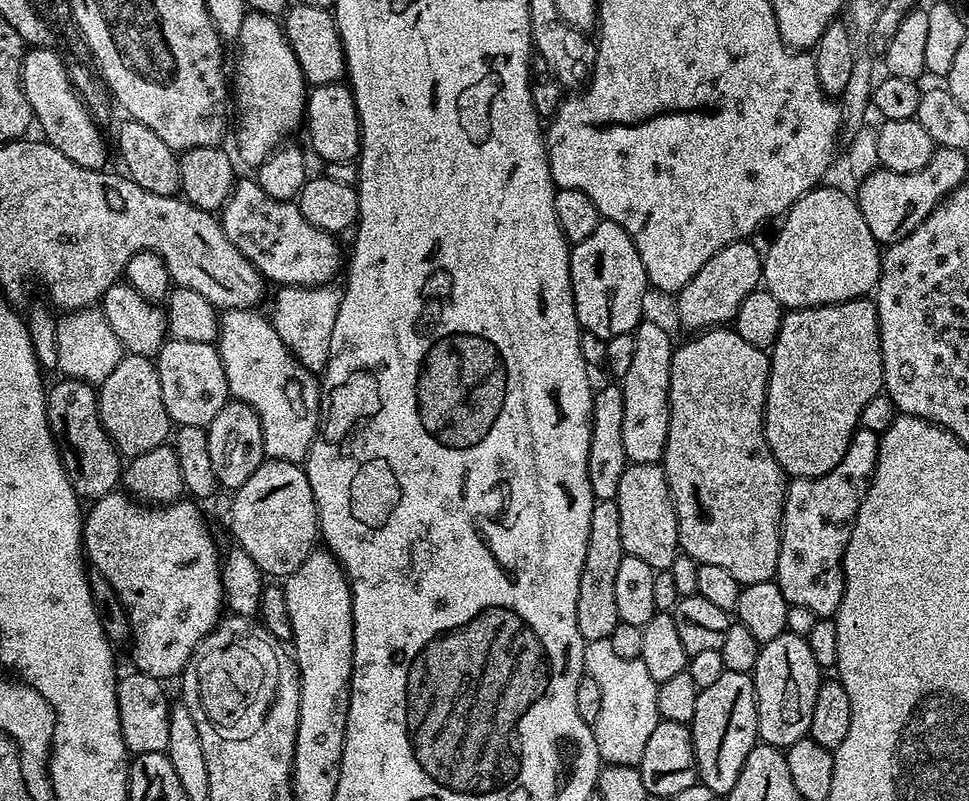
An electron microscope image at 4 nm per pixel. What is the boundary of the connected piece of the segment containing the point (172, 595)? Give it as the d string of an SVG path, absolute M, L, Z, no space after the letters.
M117 490L106 494L102 498L91 501L89 510L87 509L84 516L84 551L86 560L95 571L102 573L110 582L110 586L114 586L114 590L118 594L118 598L122 602L122 606L128 615L128 627L130 629L130 645L132 644L132 660L135 671L145 672L148 676L161 682L168 682L171 676L179 677L184 671L184 667L188 665L188 659L194 654L194 650L210 633L219 625L222 619L222 611L220 612L220 604L225 603L224 587L220 581L220 570L222 567L222 552L216 549L216 540L212 537L212 532L208 529L208 524L204 521L204 516L195 508L197 505L191 499L181 498L173 503L163 506L145 506L141 501L125 494L123 491Z

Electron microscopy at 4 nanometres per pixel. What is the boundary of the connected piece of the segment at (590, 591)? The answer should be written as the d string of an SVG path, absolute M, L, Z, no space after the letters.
M597 500L590 514L590 538L586 542L586 562L582 566L582 582L578 582L578 630L582 638L589 640L607 640L614 634L620 623L618 602L614 595L614 581L618 575L618 566L626 555L622 546L622 526L616 521L618 506L615 500Z

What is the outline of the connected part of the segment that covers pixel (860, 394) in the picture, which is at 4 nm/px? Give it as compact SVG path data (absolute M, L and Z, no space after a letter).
M875 299L847 300L817 308L793 308L779 317L778 338L770 349L764 437L780 468L789 477L811 478L834 470L834 466L842 462L853 434L860 427L866 402L883 392L884 367Z

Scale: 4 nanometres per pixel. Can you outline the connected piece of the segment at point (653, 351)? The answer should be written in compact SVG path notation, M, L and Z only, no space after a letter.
M649 318L641 319L634 333L634 359L630 370L622 378L625 408L622 410L622 450L626 450L629 464L660 464L664 459L664 447L668 437L668 387L674 343L660 324Z

